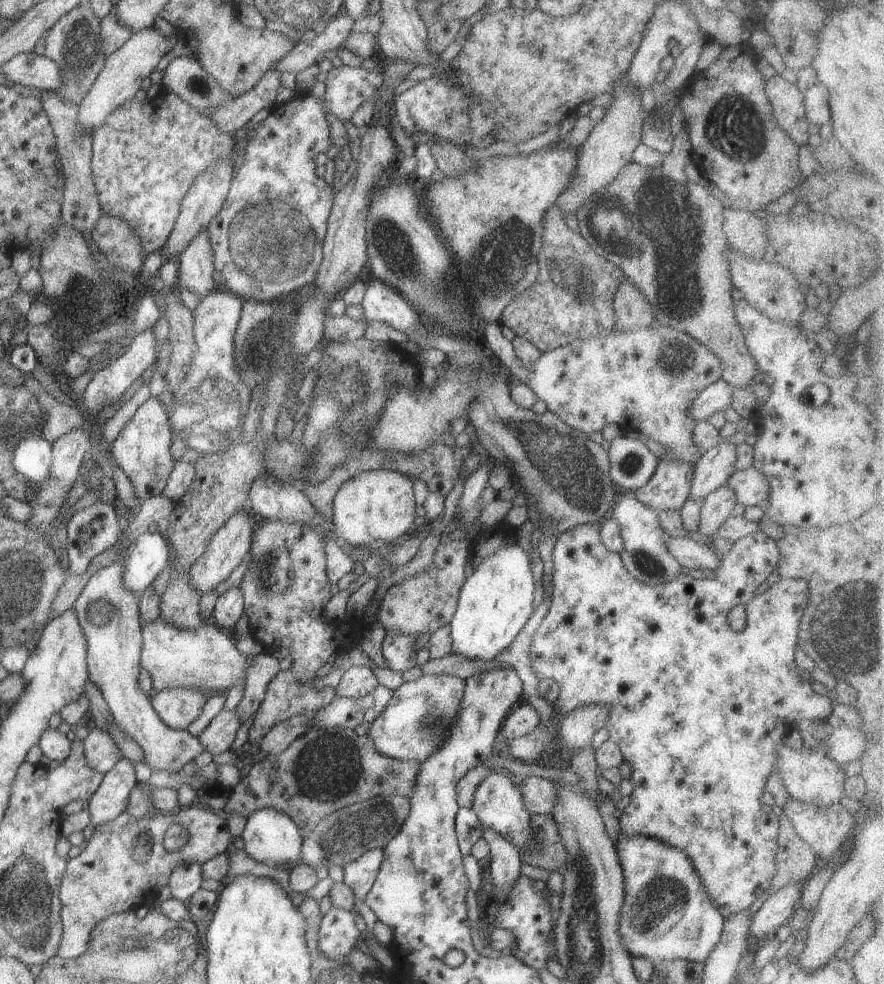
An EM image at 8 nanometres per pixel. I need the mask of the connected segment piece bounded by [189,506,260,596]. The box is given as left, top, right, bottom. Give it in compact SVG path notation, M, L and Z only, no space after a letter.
M249 507L231 516L220 530L217 530L210 539L204 554L201 554L190 566L189 583L201 596L214 591L215 588L228 578L240 566L244 557L249 554L253 533L259 524L258 518L251 512Z

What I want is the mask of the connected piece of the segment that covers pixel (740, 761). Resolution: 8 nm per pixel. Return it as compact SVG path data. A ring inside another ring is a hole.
M586 523L562 534L555 540L552 551L553 571L551 578L551 604L546 616L536 629L533 643L530 649L531 665L533 671L540 679L552 678L558 682L561 690L558 699L552 704L554 710L546 722L542 722L532 732L522 738L508 742L504 753L527 763L544 763L558 747L556 730L561 718L574 709L588 705L604 705L609 710L609 719L606 728L609 730L609 738L612 739L621 750L623 760L628 762L632 775L633 791L631 802L623 809L623 815L618 818L621 833L626 836L646 835L651 836L667 845L683 850L693 862L695 871L707 890L708 896L719 908L727 919L744 909L754 909L757 898L763 895L771 886L773 876L776 876L776 853L778 850L779 821L774 814L762 806L760 796L764 794L764 786L769 774L778 770L783 784L791 797L807 803L819 805L835 805L840 802L843 795L861 784L861 777L850 768L844 767L827 754L825 741L821 741L811 749L802 746L799 749L787 747L782 738L794 727L797 720L822 719L827 720L835 710L835 702L827 696L819 695L812 689L812 680L806 680L802 671L794 660L796 648L800 647L799 635L801 617L805 613L809 603L809 584L806 579L789 579L782 577L774 583L766 592L756 595L756 588L764 584L780 560L780 551L777 541L768 537L759 528L752 534L743 536L737 540L729 552L721 555L721 565L716 572L707 574L705 578L694 578L688 575L678 575L661 587L644 584L637 581L624 566L620 553L612 552L601 539L599 530L601 523ZM736 605L745 605L747 619L744 629L740 632L732 630L728 624L727 616Z

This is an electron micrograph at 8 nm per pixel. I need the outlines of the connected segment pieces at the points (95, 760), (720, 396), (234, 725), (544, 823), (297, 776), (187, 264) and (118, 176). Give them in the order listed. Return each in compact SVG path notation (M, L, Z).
M91 725L88 738L83 741L86 764L97 773L106 774L122 758L116 741L102 729Z
M723 378L707 386L693 400L691 415L698 421L706 421L718 410L725 411L731 406L733 399L733 387Z
M223 709L222 712L208 724L208 726L197 736L204 751L210 752L213 756L230 750L236 731L242 724L239 715L234 711Z
M532 815L531 825L532 836L520 850L522 863L563 874L567 852L552 815Z
M310 727L284 752L266 755L262 762L252 766L248 776L240 779L232 789L223 810L247 819L264 807L276 809L296 823L305 839L326 815L342 807L378 795L410 798L419 770L418 761L401 761L376 752L367 734L359 736L354 729L342 727Z
M205 228L198 233L179 256L178 287L190 290L200 299L214 293L219 286L214 283L214 248Z
M162 90L153 99L146 99L144 101L133 99L124 101L124 104L117 106L105 120L104 124L101 124L98 128L95 128L92 132L93 135L93 153L91 156L91 169L95 178L95 189L98 195L98 202L100 203L102 212L104 215L108 215L112 218L120 218L124 222L128 222L130 229L140 238L141 254L145 258L148 254L158 253L158 251L169 240L170 233L172 232L174 223L178 218L181 202L186 196L188 189L196 182L196 179L203 174L204 171L216 165L222 159L228 159L235 150L236 144L235 133L224 132L219 128L219 121L215 121L210 117L207 117L201 113L197 108L189 105L187 102L180 98L174 91Z

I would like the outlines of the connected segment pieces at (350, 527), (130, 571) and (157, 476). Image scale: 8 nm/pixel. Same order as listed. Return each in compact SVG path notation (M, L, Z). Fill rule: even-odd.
M364 471L340 485L333 500L332 516L338 540L352 547L363 547L375 540L392 543L409 535L418 515L413 480L398 471Z
M156 528L136 538L121 552L124 588L142 596L170 562L171 547Z
M151 396L139 406L116 440L107 448L109 458L117 468L122 468L134 487L135 496L141 502L161 495L176 462L170 455L172 433L168 411L162 402Z

